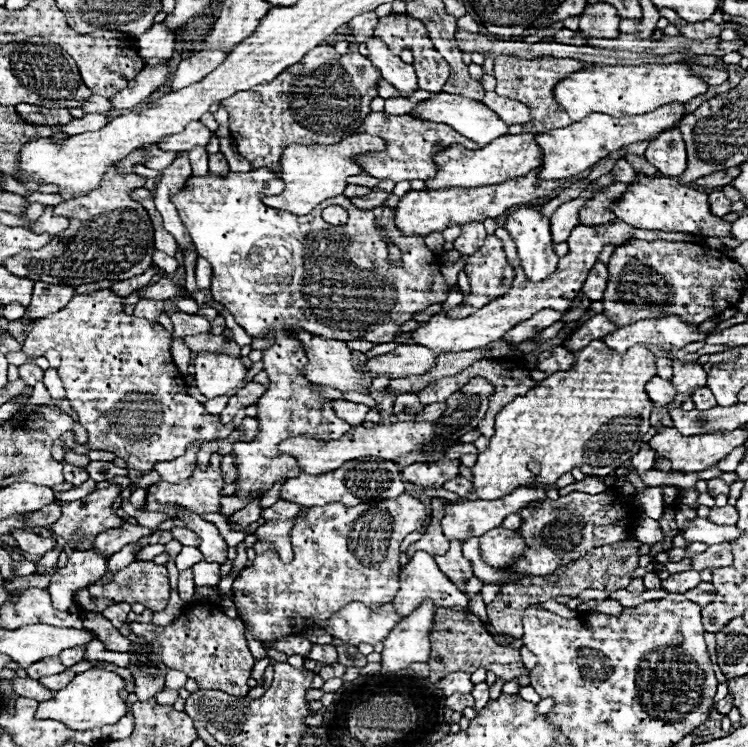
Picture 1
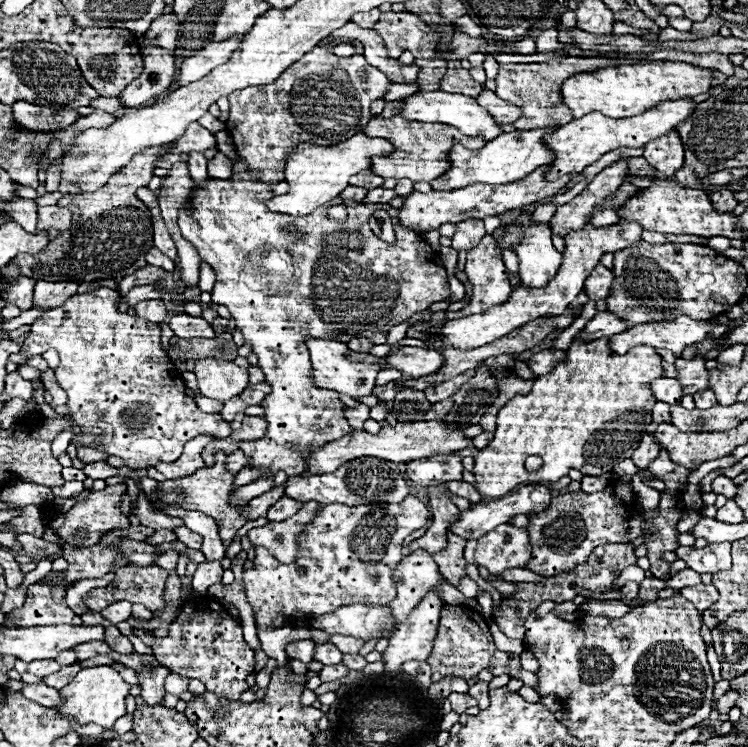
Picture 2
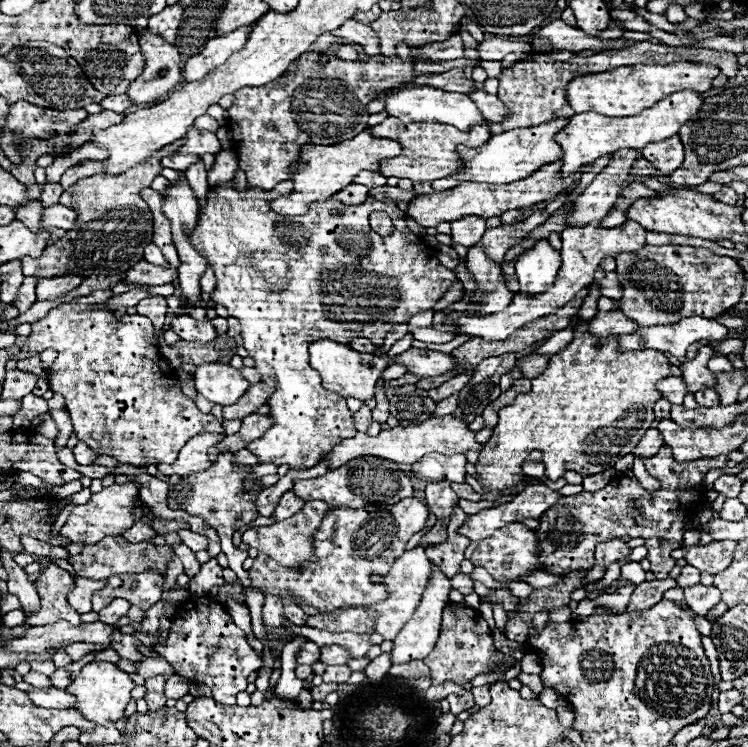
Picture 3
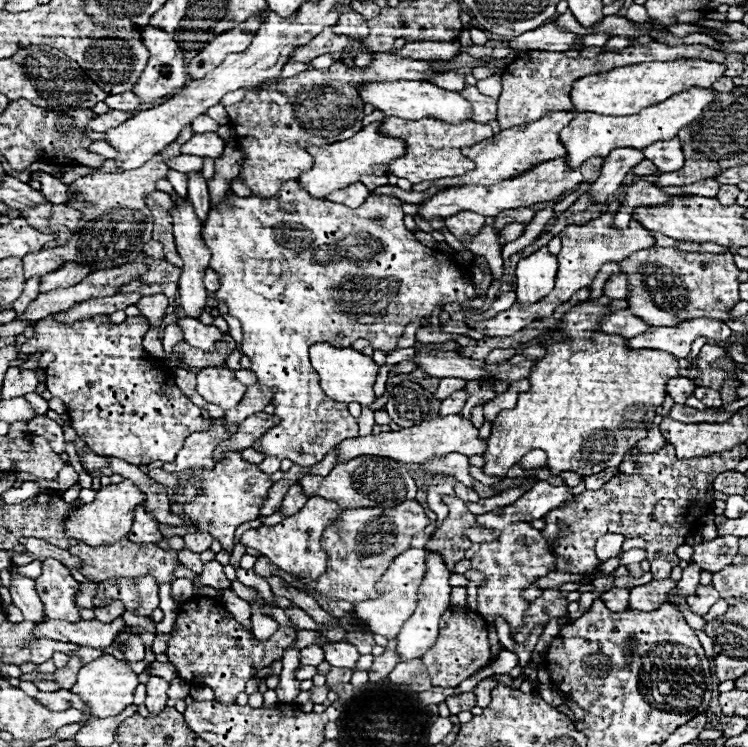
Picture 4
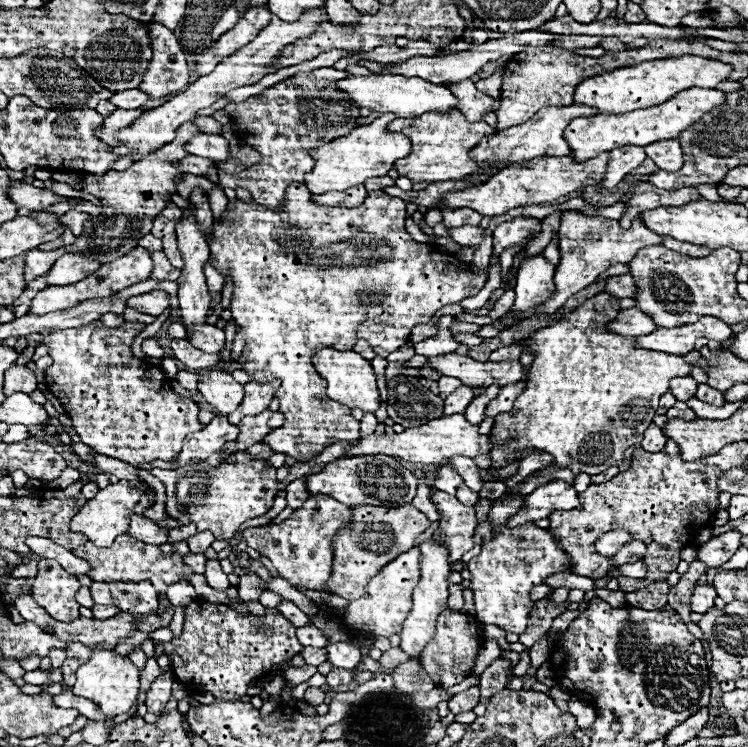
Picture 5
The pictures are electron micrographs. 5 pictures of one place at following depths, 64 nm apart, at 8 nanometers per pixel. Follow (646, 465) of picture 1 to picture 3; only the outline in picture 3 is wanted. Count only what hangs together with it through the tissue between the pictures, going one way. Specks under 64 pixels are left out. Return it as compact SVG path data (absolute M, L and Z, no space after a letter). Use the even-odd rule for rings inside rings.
M654 428L646 430L644 438L640 440L640 444L632 450L632 454L640 460L646 460L646 458L652 458L658 454L658 450L664 446L664 442L660 440L660 432L656 432Z

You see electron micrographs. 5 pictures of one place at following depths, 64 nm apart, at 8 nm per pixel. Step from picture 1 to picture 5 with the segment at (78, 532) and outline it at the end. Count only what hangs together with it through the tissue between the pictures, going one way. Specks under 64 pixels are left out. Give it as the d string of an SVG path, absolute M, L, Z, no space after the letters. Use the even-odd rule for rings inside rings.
M120 480L118 484L110 484L104 490L98 490L98 494L88 500L80 512L70 520L72 532L82 532L92 544L96 546L112 546L112 542L128 532L130 516L142 514L150 504L154 502L154 492L144 492L142 488L130 486L126 480Z

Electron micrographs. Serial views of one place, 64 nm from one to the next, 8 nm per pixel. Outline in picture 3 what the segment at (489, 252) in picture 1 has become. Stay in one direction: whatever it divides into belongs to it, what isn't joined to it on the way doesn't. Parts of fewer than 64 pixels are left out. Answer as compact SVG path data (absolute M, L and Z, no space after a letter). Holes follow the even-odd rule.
M482 244L468 248L466 270L474 276L476 286L482 290L482 296L478 298L478 304L482 304L482 308L476 312L450 312L450 318L458 318L460 314L490 314L510 304L514 292L506 288L502 266L490 260Z

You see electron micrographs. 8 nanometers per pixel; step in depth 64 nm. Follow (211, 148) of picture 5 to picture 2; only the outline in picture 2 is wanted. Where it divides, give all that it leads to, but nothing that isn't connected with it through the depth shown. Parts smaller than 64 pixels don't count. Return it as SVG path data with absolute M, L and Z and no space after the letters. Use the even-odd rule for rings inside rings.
M190 124L184 132L184 136L178 136L178 140L172 142L174 154L188 154L188 152L204 152L208 148L216 146L216 138L212 132L208 132L200 124Z

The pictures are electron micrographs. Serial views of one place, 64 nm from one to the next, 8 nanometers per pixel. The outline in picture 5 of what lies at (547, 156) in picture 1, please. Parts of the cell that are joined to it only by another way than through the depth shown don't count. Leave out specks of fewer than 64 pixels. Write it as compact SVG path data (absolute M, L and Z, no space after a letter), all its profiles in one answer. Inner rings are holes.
M688 88L674 98L670 98L664 104L628 112L628 114L596 114L596 116L584 116L576 118L568 124L564 130L564 138L572 150L572 156L576 162L590 160L598 156L600 152L610 152L620 146L648 146L652 142L678 138L684 128L692 126L700 116L724 102L724 92L714 88Z

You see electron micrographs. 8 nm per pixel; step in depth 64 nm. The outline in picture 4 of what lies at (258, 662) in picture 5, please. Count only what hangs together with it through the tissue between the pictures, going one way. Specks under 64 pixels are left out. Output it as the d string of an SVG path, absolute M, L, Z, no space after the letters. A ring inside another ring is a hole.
M192 598L182 602L178 610L180 612L164 654L176 666L176 674L182 680L192 686L210 686L216 700L222 704L234 704L236 696L244 692L246 682L258 670L280 660L285 650L296 643L296 631L287 626L278 626L266 644L250 640L250 632L246 632L232 614L226 612L222 602L214 598Z

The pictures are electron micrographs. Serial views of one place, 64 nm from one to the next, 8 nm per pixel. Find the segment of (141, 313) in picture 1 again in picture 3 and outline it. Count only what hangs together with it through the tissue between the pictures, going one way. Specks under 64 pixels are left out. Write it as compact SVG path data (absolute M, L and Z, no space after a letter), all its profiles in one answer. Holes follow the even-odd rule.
M150 296L144 298L136 304L138 314L150 318L154 322L154 344L160 350L159 334L164 326L164 318L166 318L166 298L164 296Z

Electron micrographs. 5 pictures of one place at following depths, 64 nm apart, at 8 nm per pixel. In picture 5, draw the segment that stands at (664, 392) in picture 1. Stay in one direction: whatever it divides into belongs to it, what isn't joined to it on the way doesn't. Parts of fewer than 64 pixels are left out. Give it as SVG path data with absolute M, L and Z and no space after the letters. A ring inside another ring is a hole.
M690 376L676 378L676 380L670 382L670 392L674 394L674 398L676 398L678 402L686 402L686 400L690 400L690 398L694 396L696 388L698 388L698 382L696 382L694 378L690 378Z

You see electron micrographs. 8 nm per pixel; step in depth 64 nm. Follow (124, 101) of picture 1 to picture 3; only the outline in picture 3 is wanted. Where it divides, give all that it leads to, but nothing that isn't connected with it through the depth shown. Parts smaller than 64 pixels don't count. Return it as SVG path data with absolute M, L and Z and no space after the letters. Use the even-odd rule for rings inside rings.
M146 30L140 34L140 48L146 66L126 92L134 104L156 102L182 82L180 54L176 46L166 44L160 36Z

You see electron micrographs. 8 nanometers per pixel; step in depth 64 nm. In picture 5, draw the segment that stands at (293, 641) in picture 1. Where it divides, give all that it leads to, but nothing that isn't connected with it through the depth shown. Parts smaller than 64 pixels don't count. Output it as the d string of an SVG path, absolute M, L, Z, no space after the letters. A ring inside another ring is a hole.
M304 648L300 654L302 654L304 662L310 664L310 666L318 666L318 664L326 662L326 652L324 652L324 648L322 648L322 650L320 650L320 648Z

